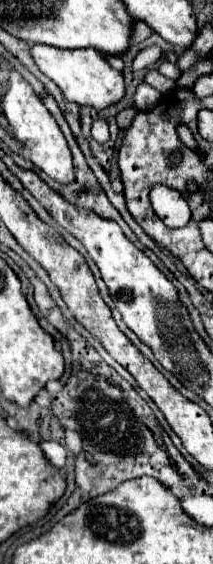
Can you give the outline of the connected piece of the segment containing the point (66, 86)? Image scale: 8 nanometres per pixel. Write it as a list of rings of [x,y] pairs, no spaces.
[[[32,45],[30,55],[38,69],[52,79],[64,93],[68,101],[78,105],[90,105],[96,109],[106,109],[108,105],[120,101],[124,97],[124,79],[122,73],[112,69],[100,55],[100,51],[86,49],[58,49],[52,45]]]

